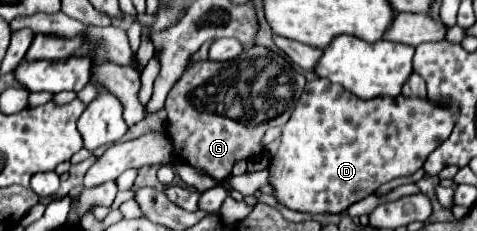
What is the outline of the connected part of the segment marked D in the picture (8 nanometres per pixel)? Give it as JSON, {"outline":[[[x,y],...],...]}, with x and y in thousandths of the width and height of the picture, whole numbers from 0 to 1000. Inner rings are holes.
{"outline":[[[660,338],[656,355],[644,355],[627,442],[623,442],[623,468],[614,485],[614,502],[606,511],[606,528],[593,545],[593,580],[589,580],[589,632],[581,649],[581,667],[568,684],[568,710],[564,710],[564,805],[572,814],[572,848],[585,883],[593,883],[597,900],[614,909],[614,918],[635,918],[635,926],[715,926],[723,918],[736,883],[778,848],[799,797],[807,788],[820,788],[824,771],[841,771],[841,762],[857,762],[866,745],[874,745],[887,701],[895,693],[895,675],[925,623],[937,606],[941,571],[950,571],[950,537],[958,528],[958,450],[950,450],[950,433],[929,433],[925,450],[908,450],[908,433],[899,424],[878,424],[878,416],[832,416],[832,424],[820,424],[820,416],[795,416],[790,433],[757,433],[748,416],[740,416],[736,398],[723,398],[723,381],[715,381],[711,364],[698,364],[681,338]]]}

